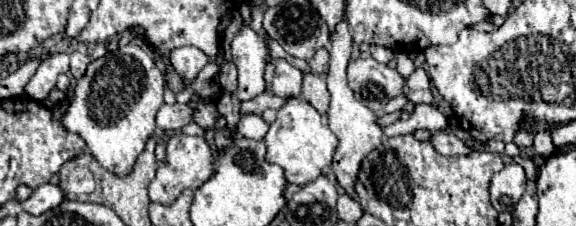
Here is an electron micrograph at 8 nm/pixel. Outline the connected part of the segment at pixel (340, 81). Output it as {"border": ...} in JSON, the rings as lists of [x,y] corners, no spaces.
{"border":[[[342,20],[334,34],[330,36],[330,72],[326,74],[326,80],[328,80],[328,90],[330,90],[330,110],[328,110],[328,126],[330,130],[336,134],[338,138],[338,146],[334,150],[334,160],[332,160],[332,172],[336,174],[336,180],[342,188],[346,188],[346,192],[350,196],[356,198],[356,192],[354,192],[354,182],[356,182],[356,174],[358,174],[358,168],[360,168],[360,162],[364,160],[364,156],[374,150],[380,142],[382,142],[382,128],[380,124],[376,122],[376,114],[366,108],[364,104],[360,104],[360,100],[354,98],[354,92],[352,88],[348,88],[348,80],[346,80],[346,66],[350,62],[350,56],[352,56],[352,32],[348,28],[348,22]]]}

